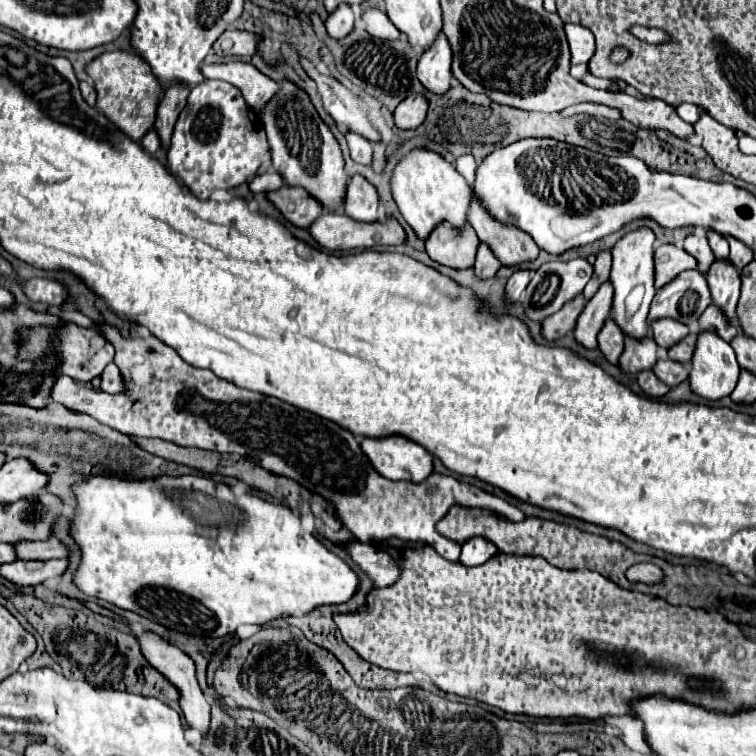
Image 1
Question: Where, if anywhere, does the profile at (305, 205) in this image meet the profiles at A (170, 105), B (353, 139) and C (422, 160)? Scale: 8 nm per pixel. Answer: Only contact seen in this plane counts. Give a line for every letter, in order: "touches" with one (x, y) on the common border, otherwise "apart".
A: apart
B: apart
C: apart

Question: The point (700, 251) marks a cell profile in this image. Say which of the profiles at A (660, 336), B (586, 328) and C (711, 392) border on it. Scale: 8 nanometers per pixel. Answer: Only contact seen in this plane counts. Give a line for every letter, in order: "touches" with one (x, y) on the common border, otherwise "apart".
A: apart
B: apart
C: apart

